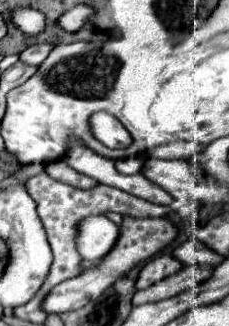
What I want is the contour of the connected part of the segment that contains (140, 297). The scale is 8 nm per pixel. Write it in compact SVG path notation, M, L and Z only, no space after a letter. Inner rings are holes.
M183 266L177 274L145 288L145 290L139 290L135 292L133 296L133 306L139 306L139 304L147 304L147 302L159 302L159 300L165 300L165 298L173 298L193 286L199 286L201 282L205 282L209 276L213 274L213 268L209 266Z

